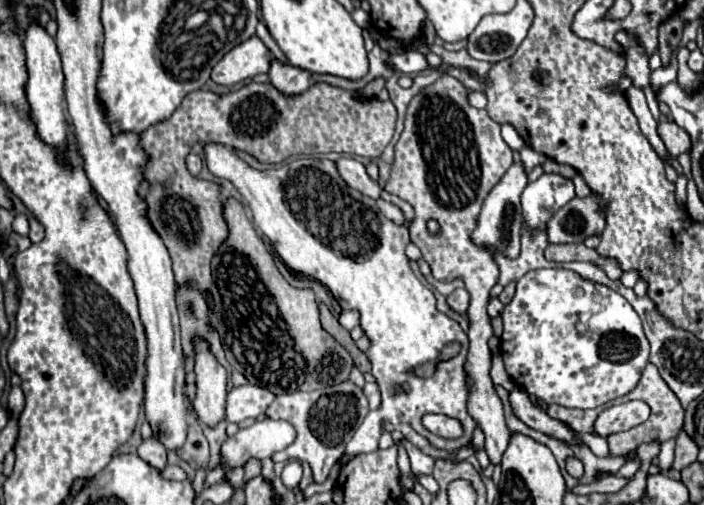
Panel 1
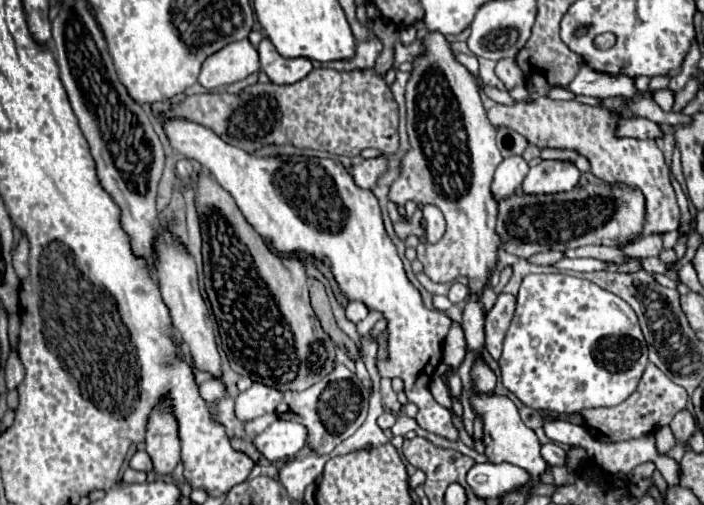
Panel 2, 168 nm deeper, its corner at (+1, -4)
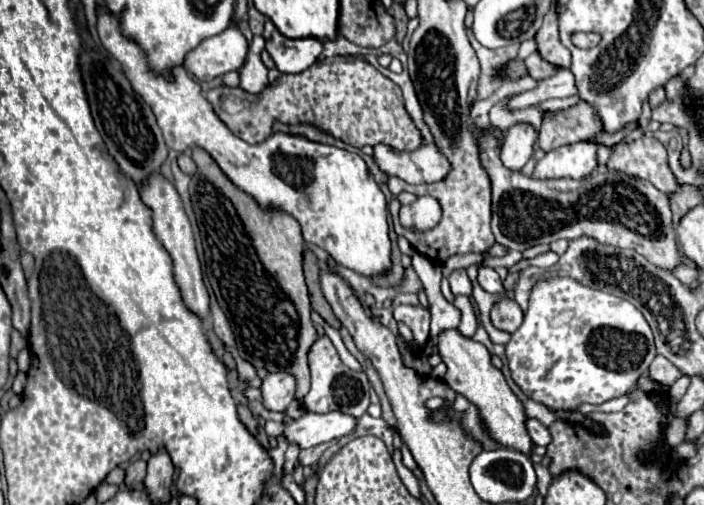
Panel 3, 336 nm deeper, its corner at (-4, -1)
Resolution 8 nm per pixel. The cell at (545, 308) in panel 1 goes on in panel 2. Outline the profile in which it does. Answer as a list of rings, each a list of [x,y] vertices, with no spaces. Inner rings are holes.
[[[529,274],[517,294],[517,310],[503,342],[499,366],[505,388],[525,406],[557,414],[575,414],[585,408],[617,406],[627,400],[635,392],[647,366],[647,344],[637,314],[619,296],[599,288],[591,280],[569,274]]]

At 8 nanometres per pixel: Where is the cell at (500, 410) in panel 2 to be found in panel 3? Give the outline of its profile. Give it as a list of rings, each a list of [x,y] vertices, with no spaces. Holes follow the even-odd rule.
[[[450,329],[440,335],[440,357],[444,359],[444,363],[448,367],[444,383],[452,391],[464,395],[480,411],[480,419],[482,419],[486,433],[498,445],[516,449],[530,457],[534,451],[534,443],[526,429],[526,419],[528,419],[526,411],[522,407],[522,401],[512,393],[502,371],[490,363],[490,353],[486,351],[486,347],[476,343],[474,339],[462,337],[458,333],[458,329]]]

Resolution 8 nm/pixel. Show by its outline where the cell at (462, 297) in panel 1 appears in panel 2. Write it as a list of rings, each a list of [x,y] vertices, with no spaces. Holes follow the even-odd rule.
[[[455,282],[455,284],[451,286],[451,290],[449,290],[447,298],[449,298],[449,300],[455,304],[455,302],[461,302],[461,300],[465,300],[467,292],[469,292],[469,288],[467,288],[465,284],[459,284],[459,282]]]

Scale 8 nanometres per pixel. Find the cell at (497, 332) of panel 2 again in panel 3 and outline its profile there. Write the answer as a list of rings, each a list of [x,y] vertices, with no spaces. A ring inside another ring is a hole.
[[[502,299],[498,303],[494,303],[492,311],[490,311],[490,319],[492,319],[492,325],[500,331],[506,331],[506,333],[514,333],[520,323],[522,323],[522,309],[520,305],[514,301],[514,299]]]

